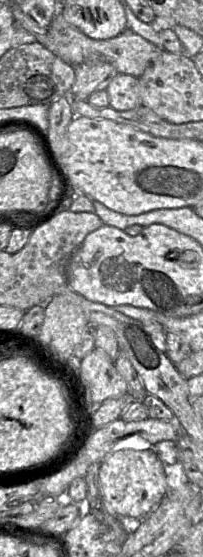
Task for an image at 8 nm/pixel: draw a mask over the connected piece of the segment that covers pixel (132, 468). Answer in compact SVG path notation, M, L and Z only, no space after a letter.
M120 449L109 453L99 467L105 505L111 515L145 518L165 497L164 465L152 449Z

